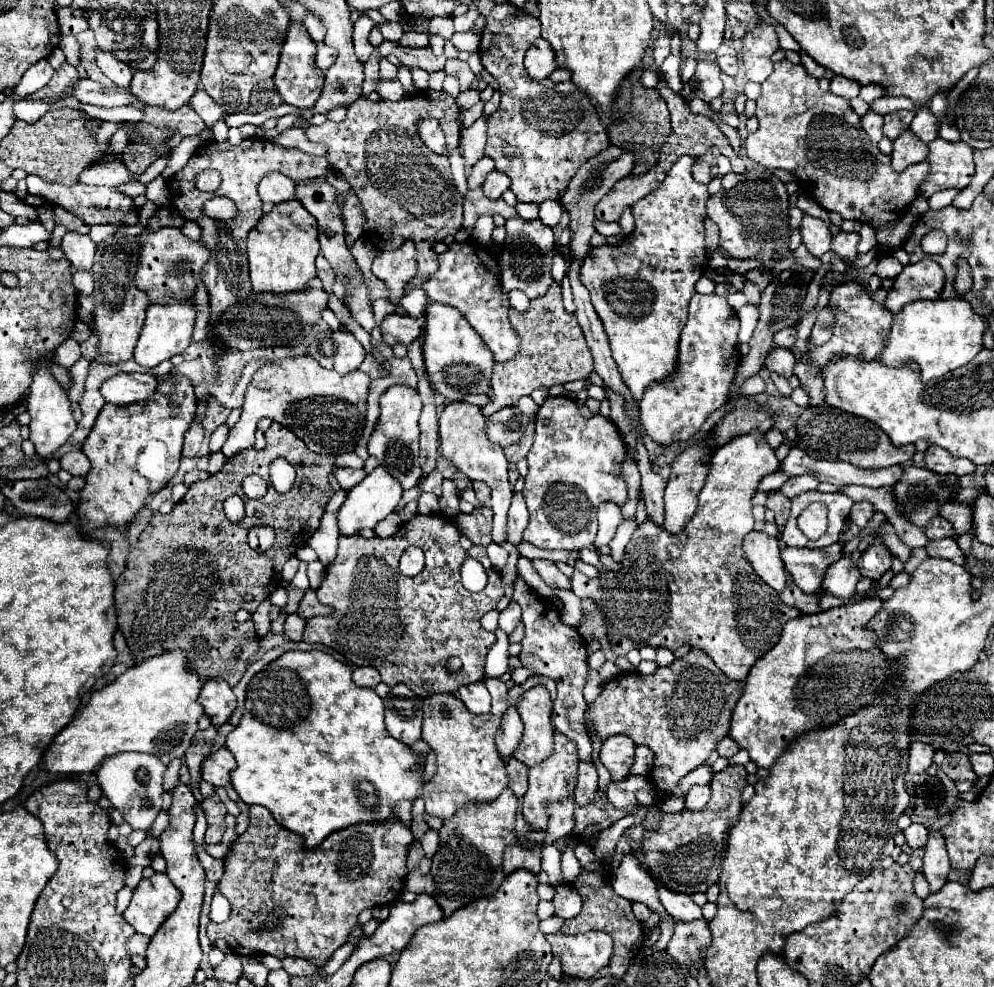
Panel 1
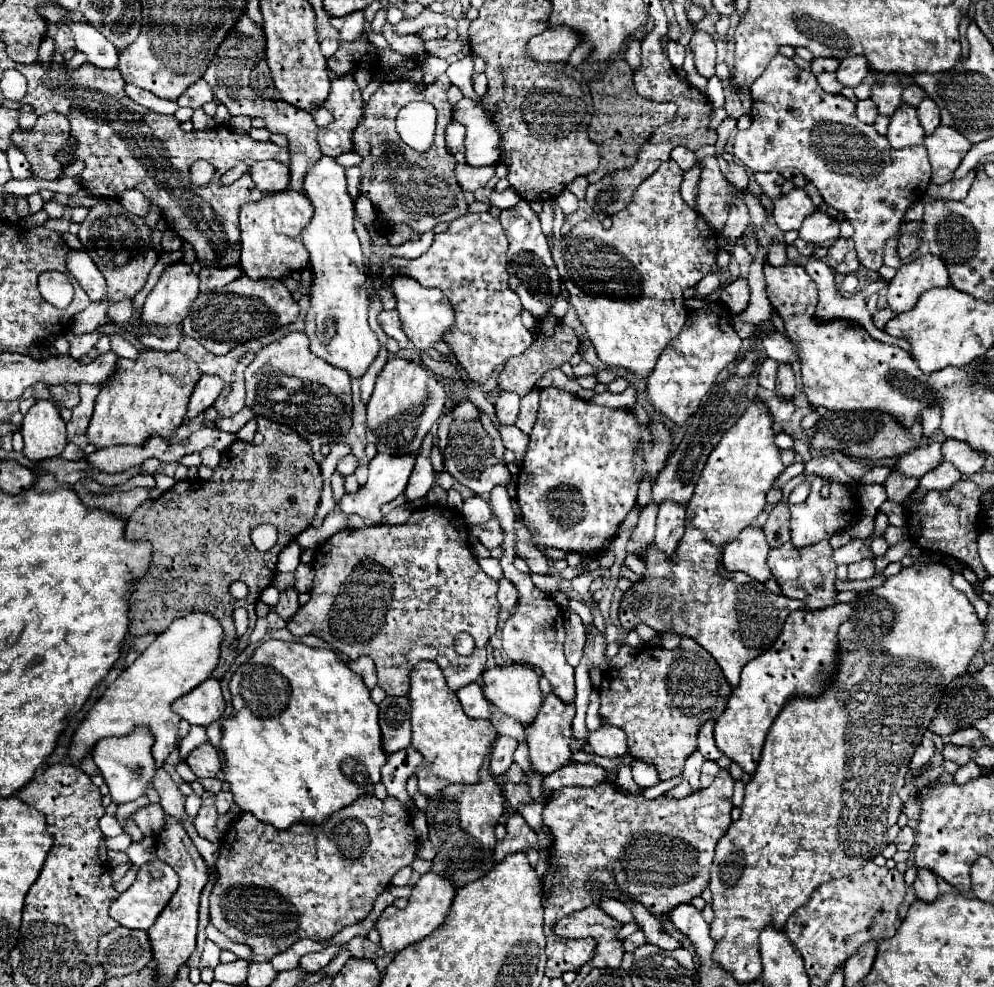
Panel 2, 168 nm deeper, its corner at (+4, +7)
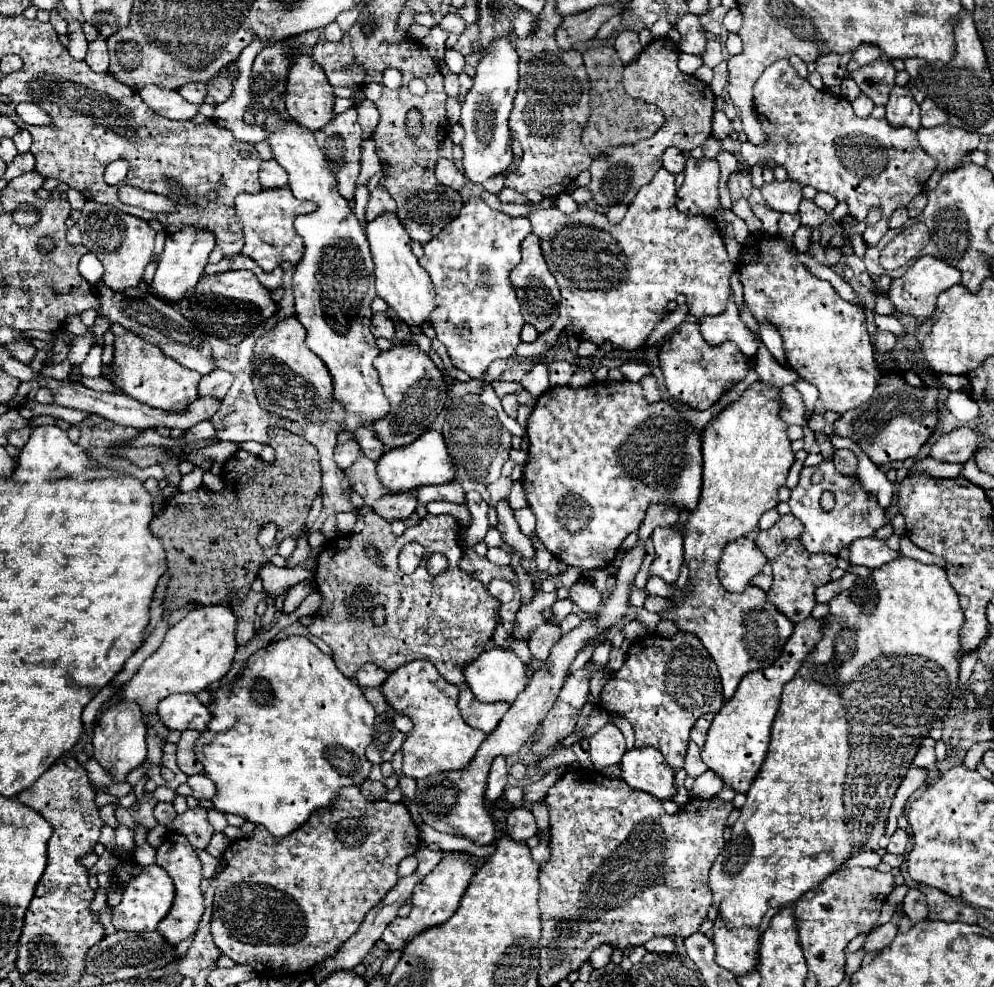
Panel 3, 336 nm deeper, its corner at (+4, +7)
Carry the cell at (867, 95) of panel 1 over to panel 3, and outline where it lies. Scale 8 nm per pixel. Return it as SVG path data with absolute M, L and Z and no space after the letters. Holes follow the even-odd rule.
M845 78L845 80L841 82L841 94L843 94L847 100L855 100L855 98L859 96L859 86L857 86L857 82L851 80L851 78Z

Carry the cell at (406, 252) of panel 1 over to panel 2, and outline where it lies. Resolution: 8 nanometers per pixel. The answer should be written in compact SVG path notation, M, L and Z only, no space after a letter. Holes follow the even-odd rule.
M489 212L465 214L453 220L445 232L435 234L431 248L423 256L415 260L391 258L383 272L385 286L389 286L391 274L403 270L421 286L439 288L449 298L455 310L455 324L445 332L445 342L469 380L477 384L485 384L497 366L525 352L535 340L535 336L523 328L523 306L507 284L507 246L507 236L497 218Z

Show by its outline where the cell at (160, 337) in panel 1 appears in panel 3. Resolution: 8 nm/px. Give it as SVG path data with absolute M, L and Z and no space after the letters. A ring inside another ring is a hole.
M183 228L181 232L175 232L175 234L169 234L167 240L165 240L165 250L161 254L161 260L159 260L159 266L157 266L157 272L155 272L155 278L151 282L151 292L157 296L157 298L163 298L171 304L179 304L181 298L191 290L195 288L195 284L199 282L201 274L203 274L203 268L207 266L207 258L211 254L215 246L215 238L211 232L207 230L197 230L197 228Z

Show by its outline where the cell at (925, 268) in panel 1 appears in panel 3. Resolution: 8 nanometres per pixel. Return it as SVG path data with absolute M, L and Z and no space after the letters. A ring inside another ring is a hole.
M921 256L915 260L915 264L901 278L895 278L891 282L887 296L889 296L891 304L897 308L897 312L911 314L915 318L925 318L925 316L933 314L937 296L943 290L959 284L959 280L961 280L961 272L957 272L957 268L951 268L943 260L937 260L935 256Z

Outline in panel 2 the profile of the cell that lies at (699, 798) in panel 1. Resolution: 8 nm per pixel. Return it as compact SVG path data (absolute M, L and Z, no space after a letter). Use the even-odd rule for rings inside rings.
M693 752L687 762L685 762L685 770L683 770L683 776L689 780L689 784L693 786L693 790L699 790L699 774L701 774L701 766L703 766L705 758L701 756L701 752Z

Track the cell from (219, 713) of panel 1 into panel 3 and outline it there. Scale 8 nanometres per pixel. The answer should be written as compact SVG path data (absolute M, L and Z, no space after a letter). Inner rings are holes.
M171 694L159 704L159 716L169 730L199 730L205 732L213 714L195 694Z

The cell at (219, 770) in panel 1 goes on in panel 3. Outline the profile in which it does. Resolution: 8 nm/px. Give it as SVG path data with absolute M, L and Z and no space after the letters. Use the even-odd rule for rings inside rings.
M185 730L181 734L181 740L179 740L179 748L177 748L177 766L187 774L203 774L203 764L197 760L195 756L195 742L199 740L201 732L197 730Z

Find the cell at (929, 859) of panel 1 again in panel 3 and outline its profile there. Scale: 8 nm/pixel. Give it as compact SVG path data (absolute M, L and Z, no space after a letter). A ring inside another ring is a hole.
M915 886L909 888L909 892L907 892L905 900L903 900L903 912L905 912L913 922L919 922L919 920L927 918L927 912L929 912L927 900L925 900L925 896L921 894L919 888L915 888Z

